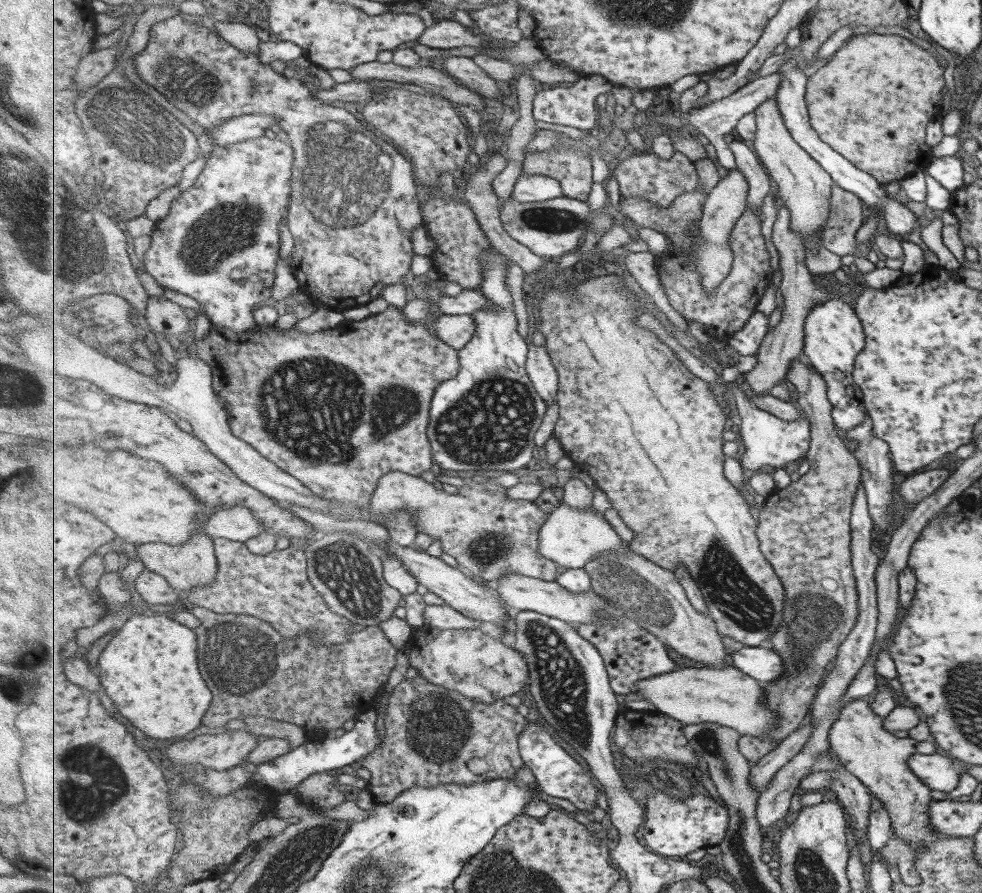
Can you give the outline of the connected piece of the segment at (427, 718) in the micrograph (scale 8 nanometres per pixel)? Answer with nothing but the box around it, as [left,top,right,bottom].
[360,676,530,804]

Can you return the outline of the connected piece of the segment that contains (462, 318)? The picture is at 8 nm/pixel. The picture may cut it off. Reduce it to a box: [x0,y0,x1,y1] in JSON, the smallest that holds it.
[432,315,476,350]

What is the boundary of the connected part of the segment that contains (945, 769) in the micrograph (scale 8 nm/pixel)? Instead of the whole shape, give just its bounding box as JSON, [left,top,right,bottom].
[906,754,960,792]

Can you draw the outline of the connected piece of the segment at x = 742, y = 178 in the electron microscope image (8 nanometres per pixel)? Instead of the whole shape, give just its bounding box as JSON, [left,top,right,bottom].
[694,169,750,294]

